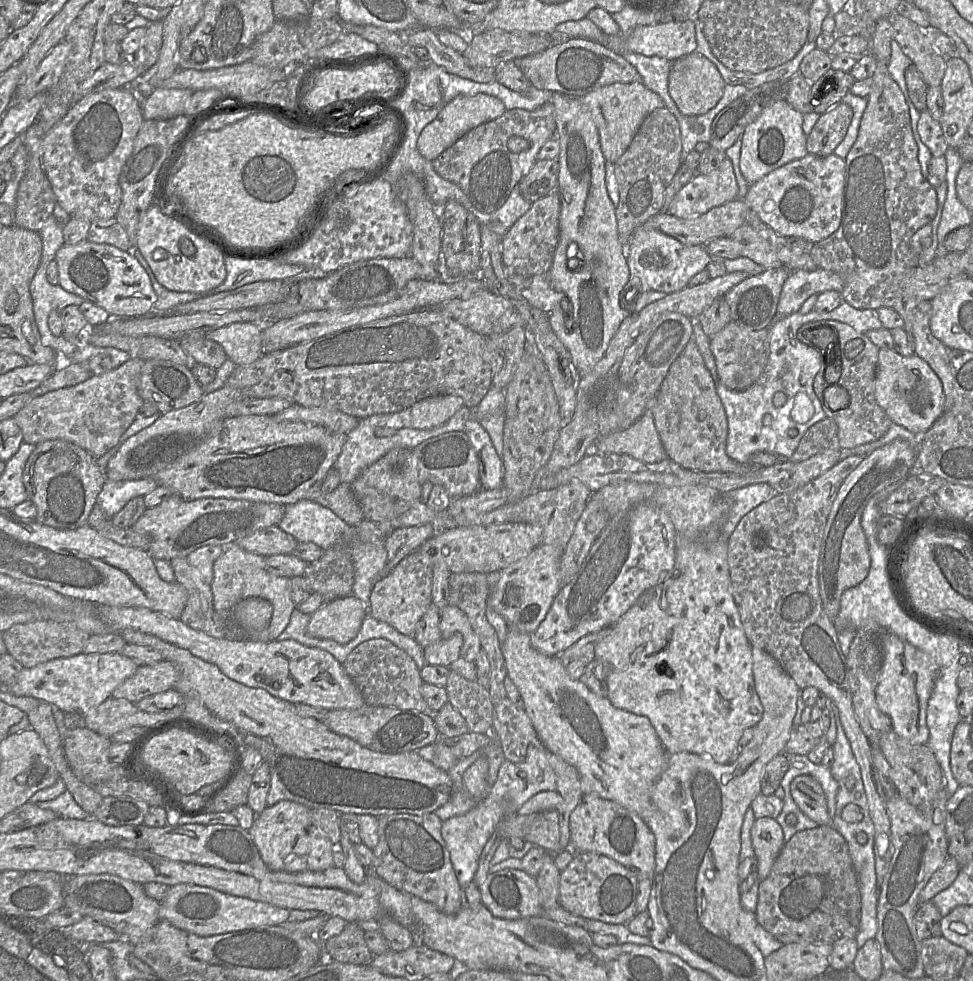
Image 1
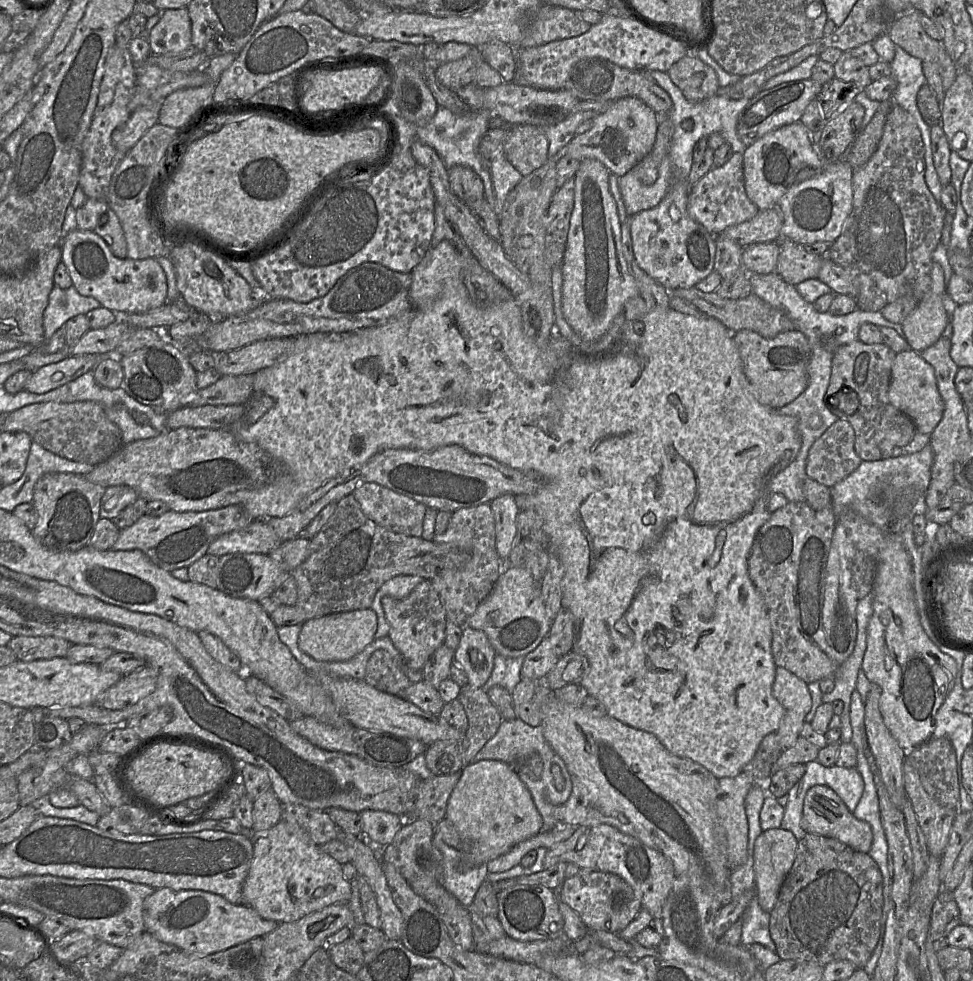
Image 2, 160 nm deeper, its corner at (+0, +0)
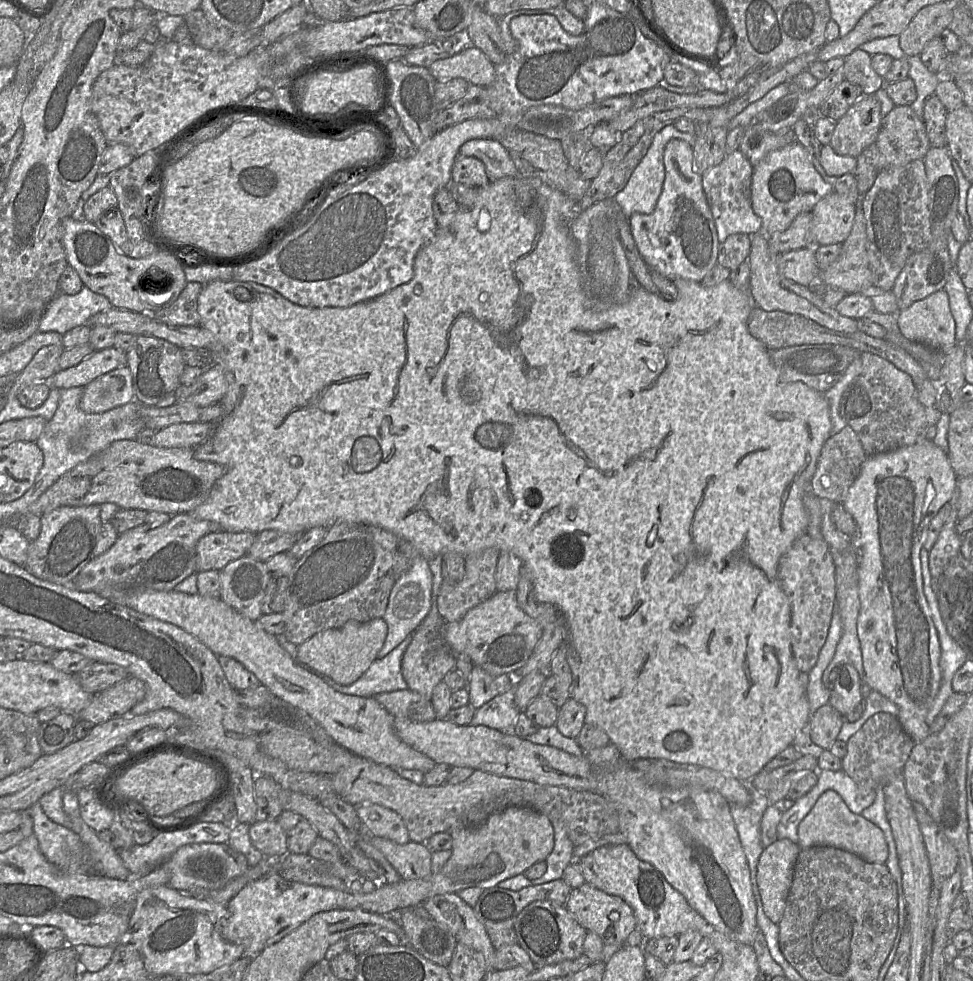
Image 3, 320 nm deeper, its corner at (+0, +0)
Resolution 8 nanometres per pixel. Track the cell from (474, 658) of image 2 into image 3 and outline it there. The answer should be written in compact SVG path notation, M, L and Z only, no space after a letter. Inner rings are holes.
M473 666L467 690L469 705L478 709L494 697L514 687L514 675L492 676L479 666Z

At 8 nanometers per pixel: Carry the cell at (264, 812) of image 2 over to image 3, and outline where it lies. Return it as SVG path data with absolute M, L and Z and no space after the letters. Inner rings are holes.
M277 820L254 821L249 836L266 859L281 859L288 853L286 835Z

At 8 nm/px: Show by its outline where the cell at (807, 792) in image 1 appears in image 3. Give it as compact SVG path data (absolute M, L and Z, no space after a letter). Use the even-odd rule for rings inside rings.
M827 790L821 794L810 812L799 823L797 833L798 845L801 849L832 846L875 864L885 864L888 857L888 846L881 829L860 814L851 812L834 790Z

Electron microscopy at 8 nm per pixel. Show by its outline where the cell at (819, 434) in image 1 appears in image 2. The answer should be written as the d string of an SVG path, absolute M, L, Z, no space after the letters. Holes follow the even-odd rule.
M838 418L811 446L806 474L812 480L833 487L861 464L855 452L855 433L851 425Z

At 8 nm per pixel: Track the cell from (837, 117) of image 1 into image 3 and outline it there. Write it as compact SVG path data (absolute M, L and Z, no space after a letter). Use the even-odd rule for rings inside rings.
M863 95L837 121L829 146L840 156L857 158L876 141L881 123L880 101Z

